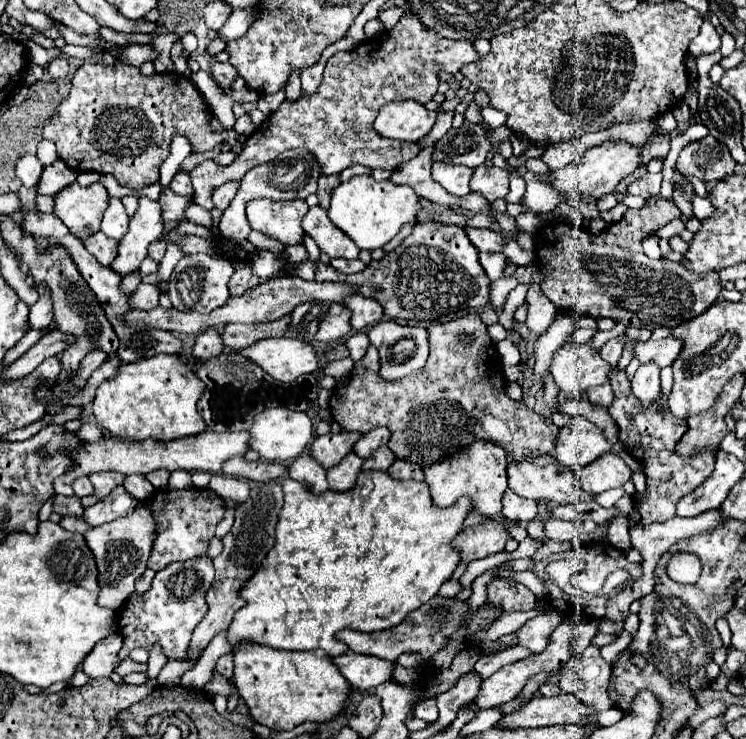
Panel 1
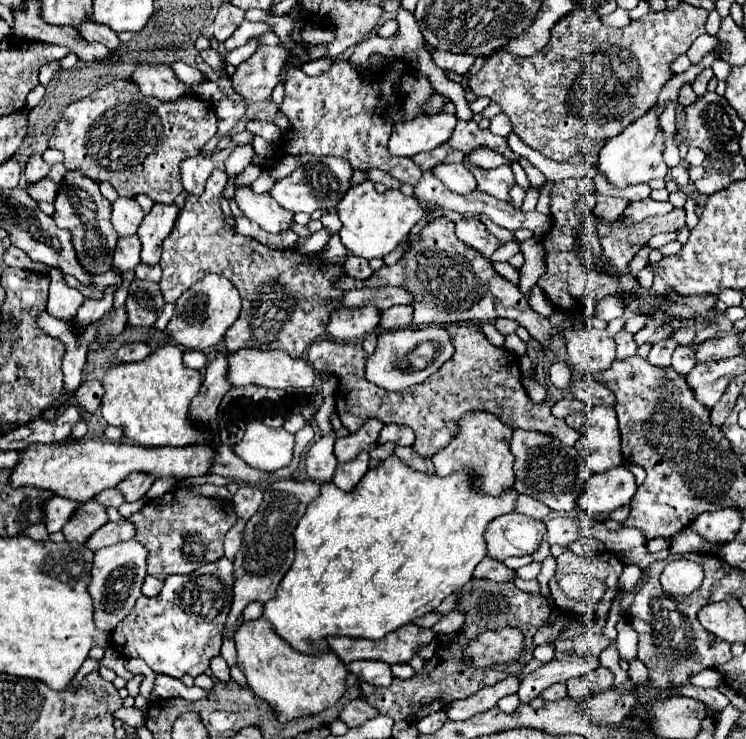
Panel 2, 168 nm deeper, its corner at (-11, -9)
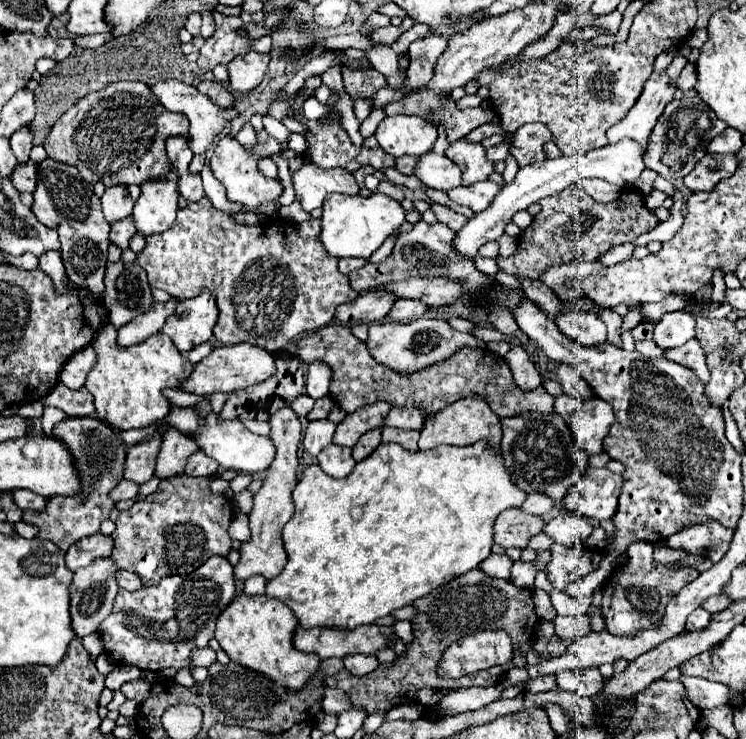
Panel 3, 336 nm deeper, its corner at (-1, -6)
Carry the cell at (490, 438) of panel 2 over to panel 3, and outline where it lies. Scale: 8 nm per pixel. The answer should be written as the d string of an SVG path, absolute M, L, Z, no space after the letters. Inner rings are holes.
M471 395L447 405L425 421L419 437L419 451L429 451L437 445L473 445L477 441L485 441L493 451L497 451L501 441L501 427L499 417L489 409L489 405L481 397Z

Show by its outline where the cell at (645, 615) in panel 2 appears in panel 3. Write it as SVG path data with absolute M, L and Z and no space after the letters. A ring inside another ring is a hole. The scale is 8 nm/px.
M635 543L627 551L627 557L629 561L617 567L617 571L613 571L613 575L603 585L601 613L611 635L633 635L637 631L657 627L663 619L667 603L679 593L683 585L697 579L699 575L699 571L693 567L679 567L671 573L671 563L653 561L651 543Z

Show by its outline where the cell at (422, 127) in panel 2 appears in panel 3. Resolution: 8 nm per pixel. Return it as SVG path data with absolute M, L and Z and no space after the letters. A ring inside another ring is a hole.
M385 117L377 131L375 137L379 141L379 147L393 155L425 155L431 151L435 139L437 139L437 129L421 119L421 117Z

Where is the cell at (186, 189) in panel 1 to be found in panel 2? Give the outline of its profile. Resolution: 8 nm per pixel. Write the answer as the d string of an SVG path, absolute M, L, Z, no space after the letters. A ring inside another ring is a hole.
M193 156L181 162L181 182L189 194L203 194L209 174L215 170L213 162L203 156Z

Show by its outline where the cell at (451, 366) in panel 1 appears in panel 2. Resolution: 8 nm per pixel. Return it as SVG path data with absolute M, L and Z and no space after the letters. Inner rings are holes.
M449 324L447 330L455 344L455 354L451 356L451 360L443 364L443 368L437 370L431 378L427 378L427 382L421 382L419 386L403 390L399 394L391 394L367 382L363 374L367 352L359 342L313 342L307 350L307 358L317 372L331 372L337 376L339 384L335 390L335 406L343 426L349 432L357 432L369 418L379 418L385 424L405 424L415 430L415 452L433 456L455 438L457 422L465 412L487 410L501 418L501 422L509 428L547 432L559 438L565 446L575 446L579 432L551 414L551 402L535 404L529 400L525 388L521 386L519 358L513 352L489 344L477 324Z

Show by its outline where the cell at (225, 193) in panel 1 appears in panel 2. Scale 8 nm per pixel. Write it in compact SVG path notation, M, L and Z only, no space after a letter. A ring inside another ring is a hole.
M261 172L261 176L253 182L253 190L257 190L259 194L261 194L261 192L269 192L271 186L275 186L275 178L271 178L271 176L265 174L265 172Z

